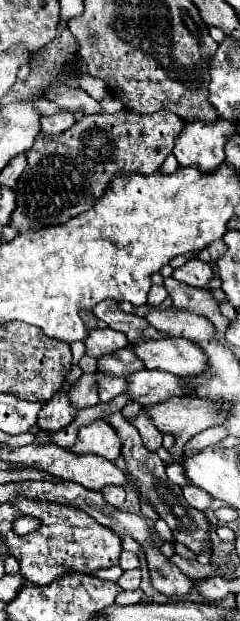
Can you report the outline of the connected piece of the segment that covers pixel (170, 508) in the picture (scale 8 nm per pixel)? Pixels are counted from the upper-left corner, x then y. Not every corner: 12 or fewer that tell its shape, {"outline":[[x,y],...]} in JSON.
{"outline":[[120,412],[104,420],[122,438],[138,492],[194,554],[212,548],[210,522],[190,508]]}

